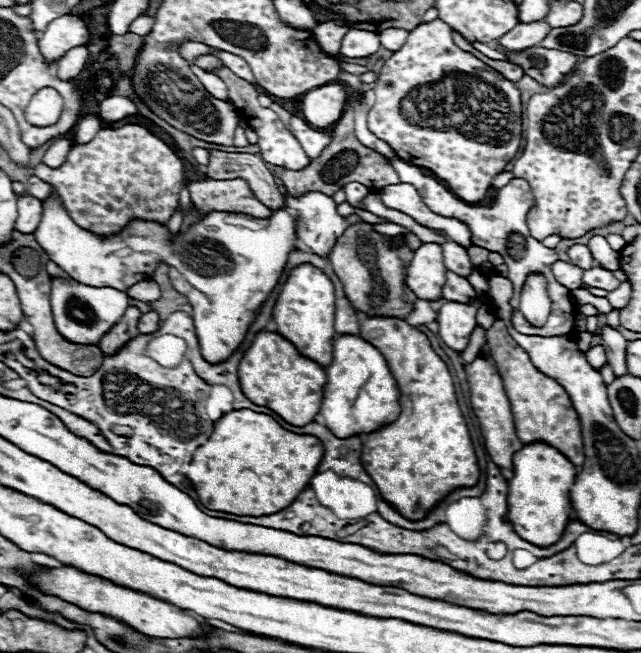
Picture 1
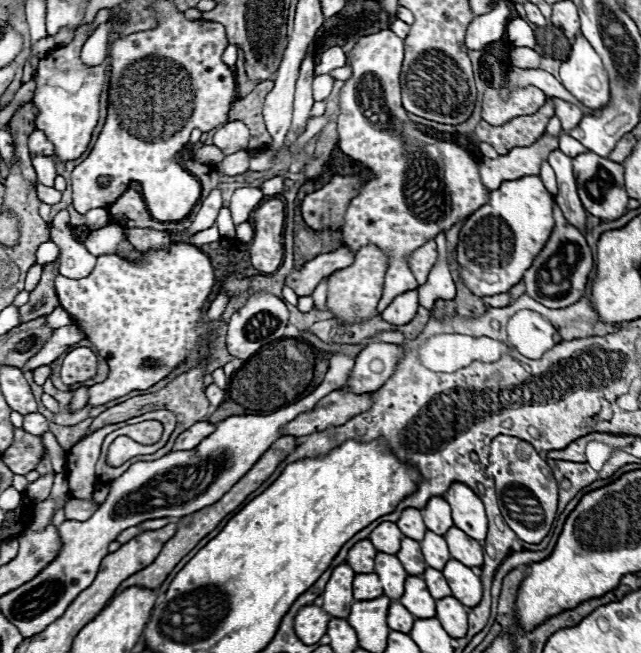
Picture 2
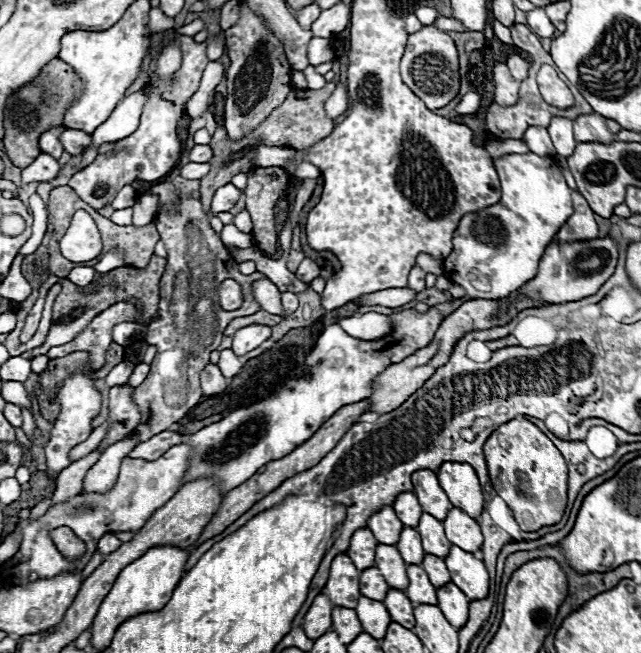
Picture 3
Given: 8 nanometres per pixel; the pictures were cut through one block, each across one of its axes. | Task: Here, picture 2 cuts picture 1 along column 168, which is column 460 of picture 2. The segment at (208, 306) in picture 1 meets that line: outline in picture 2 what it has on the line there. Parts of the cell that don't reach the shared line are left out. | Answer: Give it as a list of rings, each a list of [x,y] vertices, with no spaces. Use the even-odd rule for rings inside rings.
[[[522,176],[502,182],[498,190],[490,192],[488,202],[466,218],[456,246],[456,262],[460,264],[460,278],[474,296],[496,296],[522,280],[534,256],[550,238],[550,228],[554,228],[552,202],[554,196],[544,188],[540,176]]]

